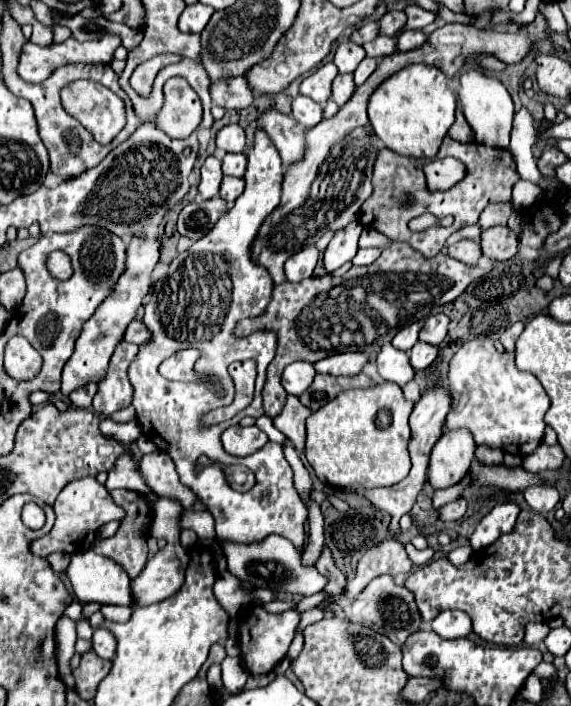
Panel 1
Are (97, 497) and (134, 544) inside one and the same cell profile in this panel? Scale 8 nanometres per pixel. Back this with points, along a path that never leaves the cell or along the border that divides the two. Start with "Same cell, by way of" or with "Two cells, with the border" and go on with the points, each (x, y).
Two cells, with the border (109, 492), (115, 504), (121, 506), (125, 511), (125, 519), (120, 523)

